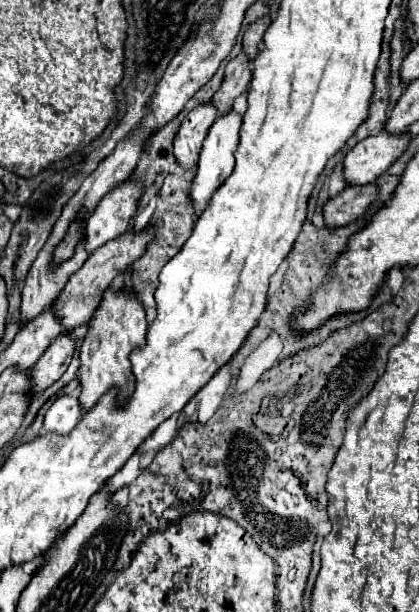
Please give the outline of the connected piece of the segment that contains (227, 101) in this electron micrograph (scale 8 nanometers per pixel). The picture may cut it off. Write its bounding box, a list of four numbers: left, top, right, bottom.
[213,51,251,115]

